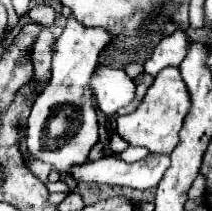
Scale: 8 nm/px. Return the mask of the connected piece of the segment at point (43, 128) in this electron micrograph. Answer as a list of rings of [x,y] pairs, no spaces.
[[[71,17],[65,31],[53,45],[51,79],[31,107],[27,123],[27,149],[33,157],[59,169],[61,175],[67,175],[73,165],[85,163],[91,147],[99,141],[99,121],[89,91],[89,79],[97,67],[99,53],[111,43],[113,35],[109,35],[109,31],[85,27]]]

